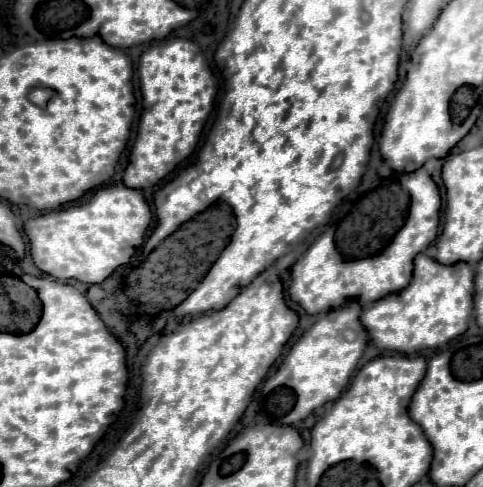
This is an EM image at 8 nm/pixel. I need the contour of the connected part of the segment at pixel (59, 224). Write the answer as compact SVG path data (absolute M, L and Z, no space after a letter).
M113 185L99 189L87 203L72 203L68 207L58 208L42 214L41 217L29 219L25 223L25 231L31 243L31 257L41 271L49 273L55 279L77 279L81 283L95 285L103 283L117 267L131 261L137 247L143 245L151 219L153 213L141 191L129 189L125 185Z

